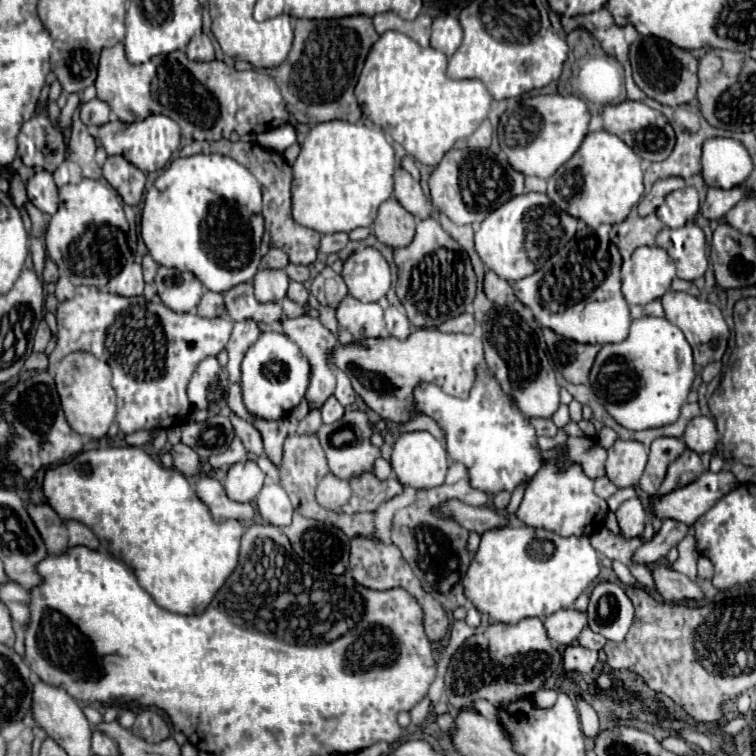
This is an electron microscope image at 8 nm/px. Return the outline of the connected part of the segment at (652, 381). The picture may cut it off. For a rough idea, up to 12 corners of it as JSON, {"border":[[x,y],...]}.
{"border":[[666,318],[634,320],[590,372],[628,430],[676,422],[692,348]]}

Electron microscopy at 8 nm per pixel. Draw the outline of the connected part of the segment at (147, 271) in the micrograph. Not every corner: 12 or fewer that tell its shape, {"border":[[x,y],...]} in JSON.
{"border":[[150,254],[142,256],[144,280],[152,282],[158,264]]}

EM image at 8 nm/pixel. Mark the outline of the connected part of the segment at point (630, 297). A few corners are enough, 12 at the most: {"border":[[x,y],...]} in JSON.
{"border":[[668,228],[654,246],[636,248],[621,265],[628,304],[648,304],[670,290],[676,268],[664,250]]}

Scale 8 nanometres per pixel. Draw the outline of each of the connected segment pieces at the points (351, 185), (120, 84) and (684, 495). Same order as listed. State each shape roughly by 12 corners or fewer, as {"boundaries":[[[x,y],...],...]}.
{"boundaries":[[[316,124],[292,164],[292,216],[370,226],[392,196],[380,128]],[[104,48],[96,90],[122,122],[172,116],[214,142],[290,118],[278,84],[180,50]],[[732,472],[650,496],[660,520],[692,526],[738,480]]]}

